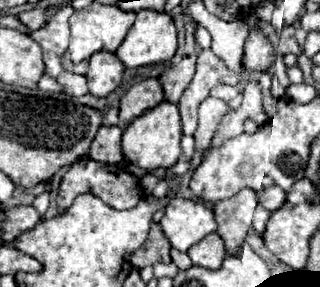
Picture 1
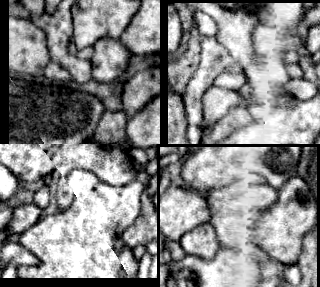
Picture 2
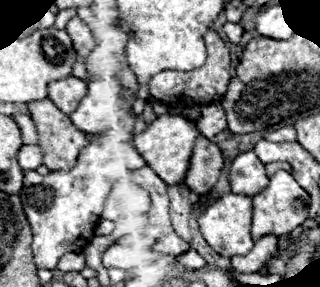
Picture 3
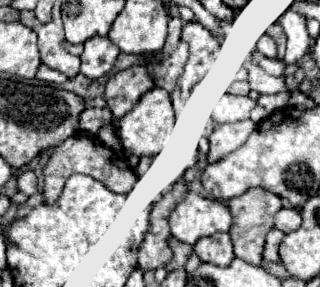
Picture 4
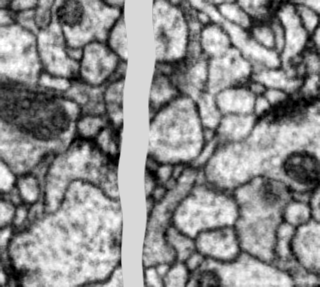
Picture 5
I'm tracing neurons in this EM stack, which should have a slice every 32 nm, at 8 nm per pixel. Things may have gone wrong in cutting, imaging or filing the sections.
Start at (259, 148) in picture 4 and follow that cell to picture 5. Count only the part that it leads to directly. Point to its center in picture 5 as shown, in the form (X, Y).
(290, 145)

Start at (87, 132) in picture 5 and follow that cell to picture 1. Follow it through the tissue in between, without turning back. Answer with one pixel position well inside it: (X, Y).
(107, 148)

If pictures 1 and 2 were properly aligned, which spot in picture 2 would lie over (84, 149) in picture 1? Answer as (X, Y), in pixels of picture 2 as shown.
(88, 135)

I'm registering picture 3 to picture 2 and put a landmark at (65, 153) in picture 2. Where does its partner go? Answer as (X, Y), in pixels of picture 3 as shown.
(219, 71)

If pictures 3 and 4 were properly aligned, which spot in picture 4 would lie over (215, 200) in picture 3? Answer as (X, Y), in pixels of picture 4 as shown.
(137, 52)

